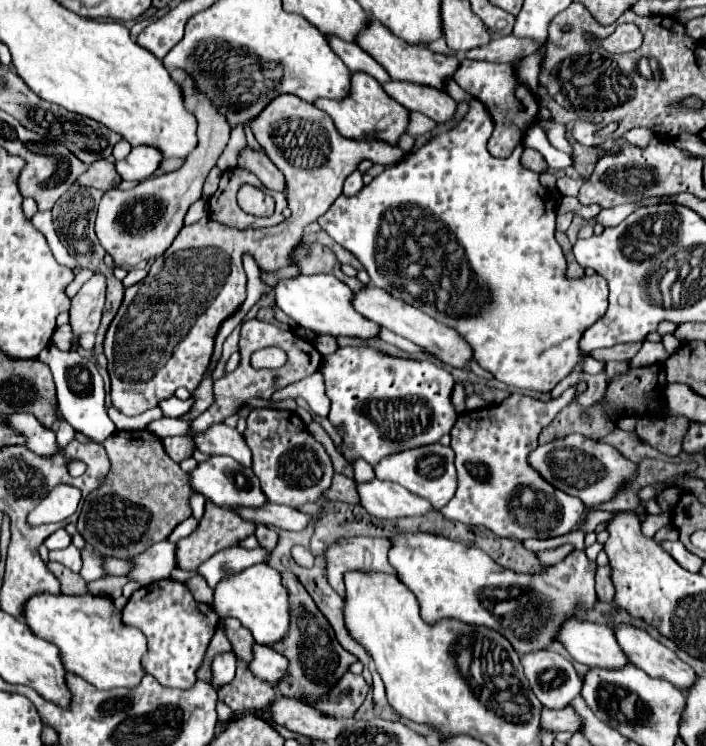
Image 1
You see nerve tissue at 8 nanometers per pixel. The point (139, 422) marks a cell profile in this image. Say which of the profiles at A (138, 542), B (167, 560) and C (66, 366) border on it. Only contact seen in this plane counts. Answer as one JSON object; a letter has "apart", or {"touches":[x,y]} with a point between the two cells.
{"A":{"touches":[131,431]},"B":"apart","C":{"touches":[111,419]}}

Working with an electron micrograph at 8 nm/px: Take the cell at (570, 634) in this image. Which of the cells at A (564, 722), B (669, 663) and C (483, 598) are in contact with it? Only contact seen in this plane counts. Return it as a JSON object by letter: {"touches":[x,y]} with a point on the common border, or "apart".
{"A":"apart","B":{"touches":[619,645]},"C":{"touches":[562,624]}}

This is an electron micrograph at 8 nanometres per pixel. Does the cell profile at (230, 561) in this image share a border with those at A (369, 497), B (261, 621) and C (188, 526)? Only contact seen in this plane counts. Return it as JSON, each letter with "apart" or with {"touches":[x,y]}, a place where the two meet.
{"A":"apart","B":{"touches":[239,571]},"C":"apart"}

